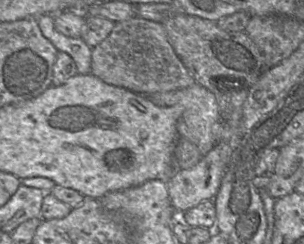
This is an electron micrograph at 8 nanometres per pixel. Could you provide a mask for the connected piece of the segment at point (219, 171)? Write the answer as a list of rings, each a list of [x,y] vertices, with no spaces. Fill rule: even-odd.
[[[218,141],[193,167],[175,170],[166,183],[175,211],[186,211],[202,201],[214,199],[231,153],[231,144]]]

